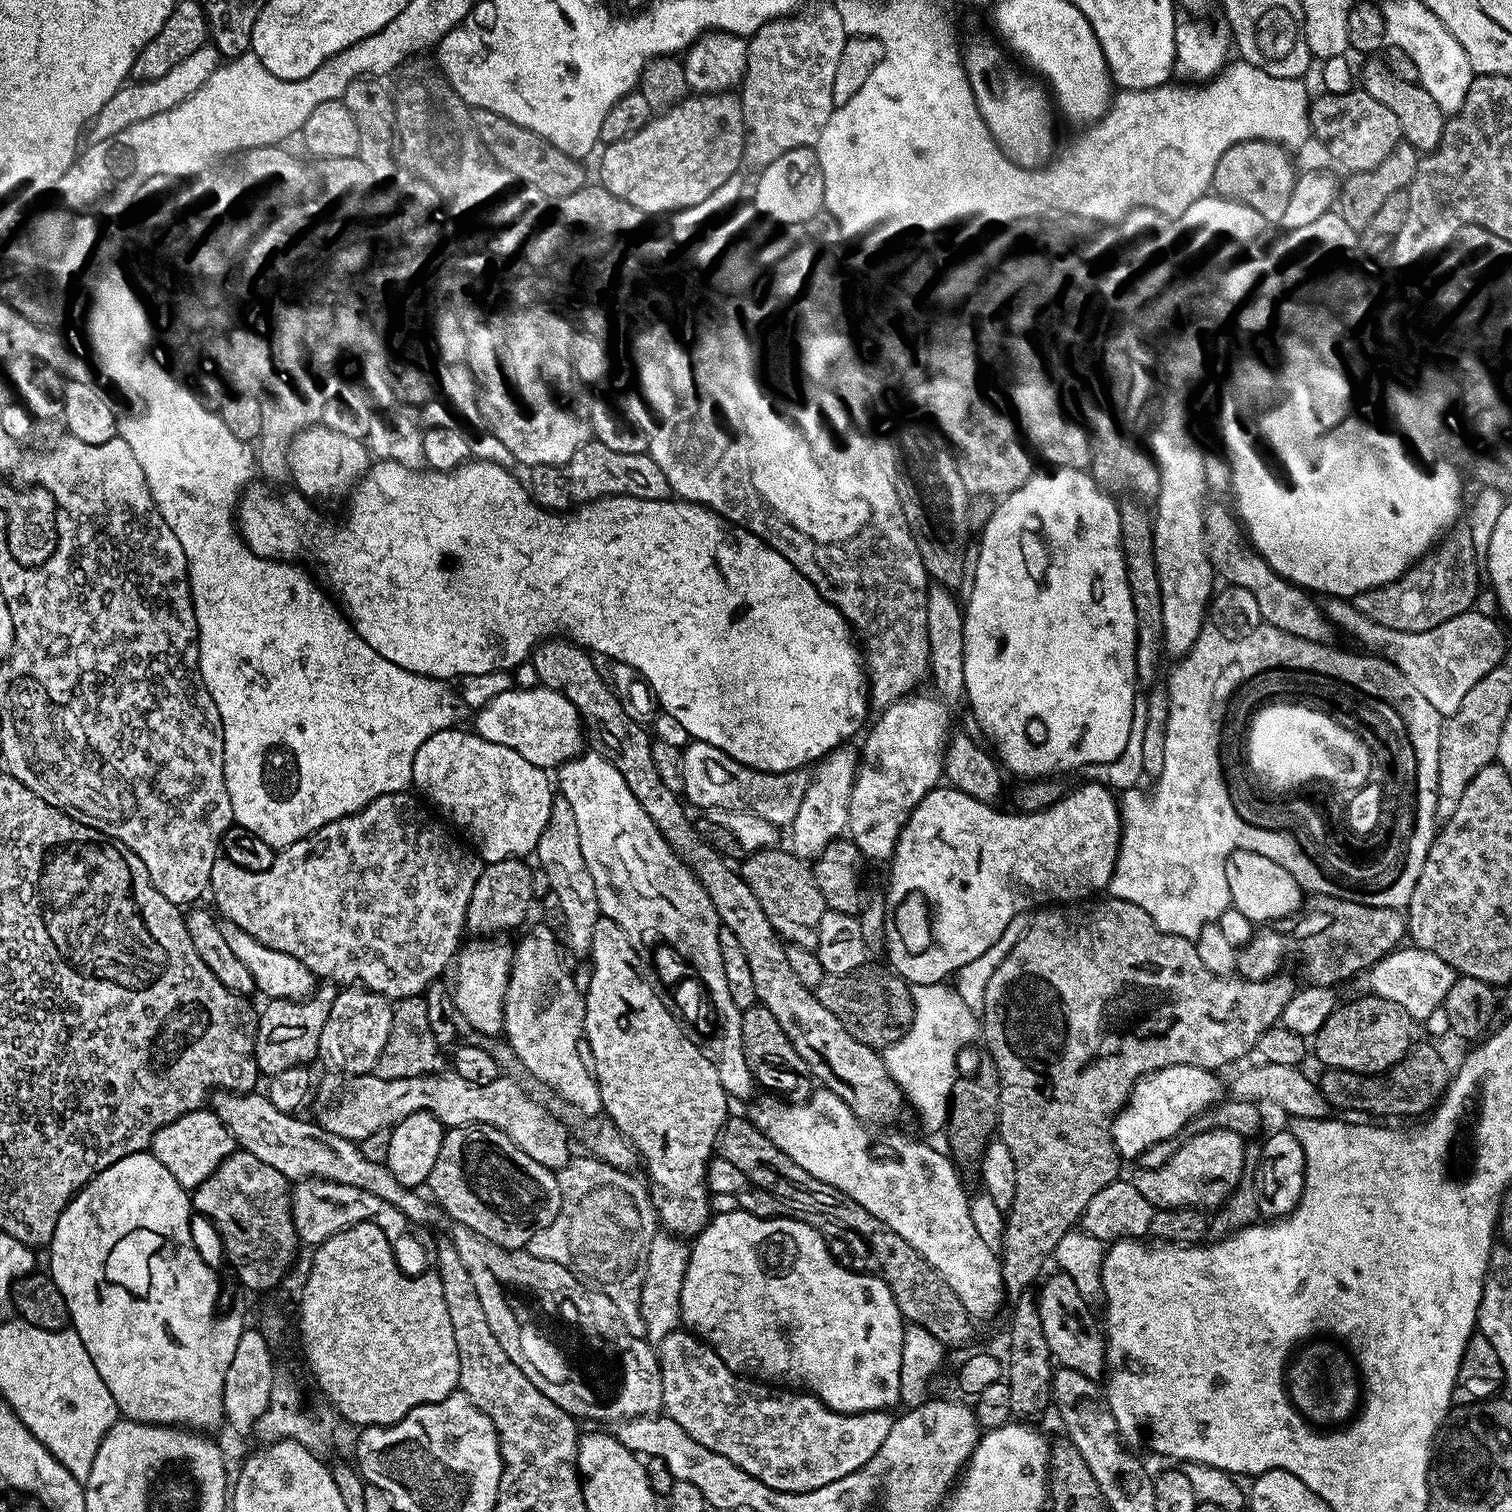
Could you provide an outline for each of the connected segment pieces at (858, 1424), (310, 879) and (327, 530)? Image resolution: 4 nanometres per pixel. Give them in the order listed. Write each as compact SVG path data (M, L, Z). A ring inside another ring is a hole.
M677 1330L667 1334L666 1338L658 1345L658 1355L662 1380L662 1408L667 1416L674 1422L678 1422L678 1426L682 1426L682 1430L686 1430L686 1434L690 1438L694 1438L694 1442L702 1442L702 1446L714 1450L714 1454L722 1454L722 1458L734 1462L734 1466L746 1470L746 1474L758 1478L758 1482L779 1492L813 1492L830 1482L838 1482L842 1478L846 1478L846 1474L857 1472L863 1464L870 1462L870 1458L874 1458L874 1454L882 1446L882 1442L886 1442L886 1434L890 1434L893 1417L887 1411L858 1412L854 1416L848 1416L845 1412L830 1410L818 1397L803 1390L777 1390L767 1383L745 1378L743 1375L729 1370L726 1362L722 1362L722 1358L713 1348L708 1347L703 1340L693 1336L687 1330Z
M408 792L382 794L378 798L374 798L374 802L366 805L361 812L338 818L334 822L314 830L306 838L294 842L289 848L279 849L270 870L247 872L234 866L234 862L218 858L210 870L210 896L216 899L217 909L215 908L215 911L227 923L238 926L243 932L250 934L250 938L258 938L258 942L262 942L262 946L270 946L270 950L282 950L282 954L290 954L290 958L298 958L298 962L305 964L312 975L317 978L323 978L337 986L359 986L370 992L377 992L378 995L384 996L391 1002L419 996L427 990L432 982L441 979L447 968L449 971L450 965L461 947L460 935L465 935L466 932L464 919L466 910L470 906L470 894L474 894L474 882L478 882L482 867L482 861L475 851L463 843L460 845L455 840L457 837L435 815L432 817L431 814L433 815L415 795Z
M475 458L469 459L468 463L458 466L449 472L433 472L431 470L407 468L396 462L382 460L373 463L371 467L369 467L368 473L361 478L359 484L352 489L350 495L347 497L348 524L320 524L319 514L311 508L313 505L309 503L303 495L291 494L292 496L280 497L275 496L272 492L252 492L253 490L248 490L245 491L238 505L238 531L245 546L247 546L255 556L261 556L263 560L296 562L299 561L299 556L312 556L313 562L320 567L320 572L324 575L325 581L323 580L323 583L327 585L330 592L330 587L332 587L333 593L331 592L331 595L342 605L343 611L346 613L352 628L364 639L366 646L370 646L375 652L382 654L382 658L386 658L386 662L394 662L394 666L402 666L402 670L410 670L414 674L422 674L435 680L452 682L457 678L463 678L470 674L512 672L516 670L516 667L518 667L523 660L525 663L525 661L531 657L532 653L536 651L536 645L543 644L545 640L560 637L572 641L572 643L577 644L579 648L585 649L597 657L609 656L612 662L632 666L640 675L640 679L652 689L655 701L662 709L662 712L674 718L675 721L679 721L679 724L682 725L683 729L686 730L686 733L691 736L693 741L709 743L710 746L717 747L718 750L724 751L725 754L737 760L738 763L744 763L754 770L766 772L795 772L797 770L807 769L809 766L815 765L817 762L823 760L829 752L847 745L849 741L851 741L848 739L850 739L860 727L862 727L861 729L865 727L864 719L867 718L868 712L870 713L870 697L868 694L866 669L864 667L861 649L857 647L857 645L856 648L852 645L854 633L849 621L846 619L845 613L830 602L823 600L812 583L808 581L794 565L786 562L786 558L782 558L782 554L778 554L778 550L774 550L766 541L757 538L750 530L737 528L736 525L730 523L725 516L720 516L714 510L703 508L700 504L690 504L687 500L679 498L643 500L642 498L634 498L633 496L604 496L600 500L594 500L591 504L586 504L575 509L571 515L553 512L547 508L541 508L540 505L532 499L531 491L525 487L521 479L519 482L514 475L516 474L513 471L498 466L494 462L486 462L485 460L477 460Z

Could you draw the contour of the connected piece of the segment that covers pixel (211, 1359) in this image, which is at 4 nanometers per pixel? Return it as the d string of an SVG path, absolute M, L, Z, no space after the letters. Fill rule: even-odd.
M151 1151L135 1152L102 1170L95 1178L88 1181L79 1192L73 1195L68 1205L60 1211L58 1222L54 1226L51 1244L47 1245L48 1268L52 1281L62 1290L62 1298L66 1298L68 1319L72 1331L82 1338L82 1346L86 1346L86 1354L94 1362L102 1382L110 1390L116 1403L117 1413L123 1419L133 1420L139 1424L162 1424L189 1430L212 1430L219 1424L225 1423L224 1419L224 1383L226 1370L230 1370L230 1362L234 1359L234 1349L238 1346L238 1338L242 1338L246 1327L244 1312L240 1309L240 1300L232 1296L228 1300L228 1308L220 1297L220 1280L216 1272L204 1261L202 1253L196 1249L196 1240L192 1237L192 1220L194 1209L190 1199L189 1189L183 1188L158 1162Z

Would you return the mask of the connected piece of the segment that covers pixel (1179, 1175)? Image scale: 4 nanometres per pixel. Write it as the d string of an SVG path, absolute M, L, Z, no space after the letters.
M1210 1129L1205 1133L1198 1133L1196 1137L1191 1137L1183 1147L1183 1151L1188 1154L1188 1160L1184 1160L1185 1153L1183 1151L1174 1154L1164 1166L1157 1169L1144 1169L1137 1167L1135 1173L1130 1176L1134 1190L1138 1190L1138 1194L1142 1194L1142 1198L1146 1198L1146 1202L1150 1202L1153 1208L1159 1210L1162 1208L1199 1208L1201 1210L1215 1210L1221 1204L1228 1201L1232 1191L1238 1186L1238 1182L1244 1173L1244 1145L1245 1137L1239 1136L1234 1130L1228 1129Z

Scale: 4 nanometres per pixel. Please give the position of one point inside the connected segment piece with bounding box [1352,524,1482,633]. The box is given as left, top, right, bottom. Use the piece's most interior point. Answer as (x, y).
(1445, 583)

